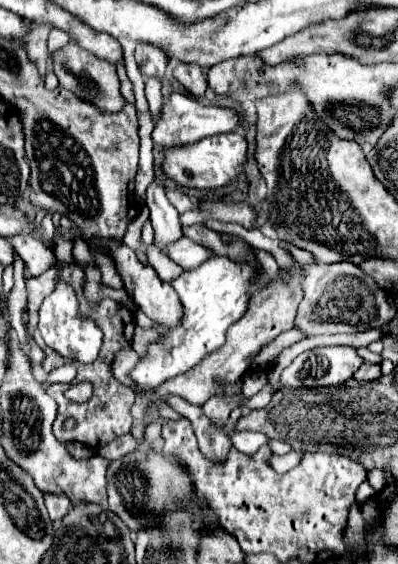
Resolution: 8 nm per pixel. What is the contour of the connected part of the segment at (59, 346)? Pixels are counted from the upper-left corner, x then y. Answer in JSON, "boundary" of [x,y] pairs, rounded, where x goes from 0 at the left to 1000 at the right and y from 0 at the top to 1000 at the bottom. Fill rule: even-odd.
{"boundary":[[[156,493],[141,496],[136,518],[101,543],[95,585],[111,599],[111,606],[126,617],[136,617],[146,628],[156,628],[161,635],[196,638],[196,642],[236,642],[246,635],[246,624],[251,624],[251,613],[256,613],[256,585],[241,578],[236,567],[201,560],[191,518]]]}

